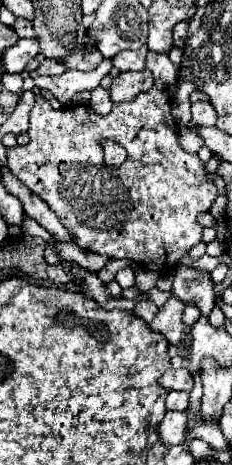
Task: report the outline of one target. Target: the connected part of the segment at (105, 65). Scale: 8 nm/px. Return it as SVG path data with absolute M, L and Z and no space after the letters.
M104 59L94 71L82 73L82 71L64 71L60 77L36 77L38 89L48 89L62 105L70 105L72 97L78 91L92 91L94 83L98 85L104 75L108 75L112 69L112 61Z

